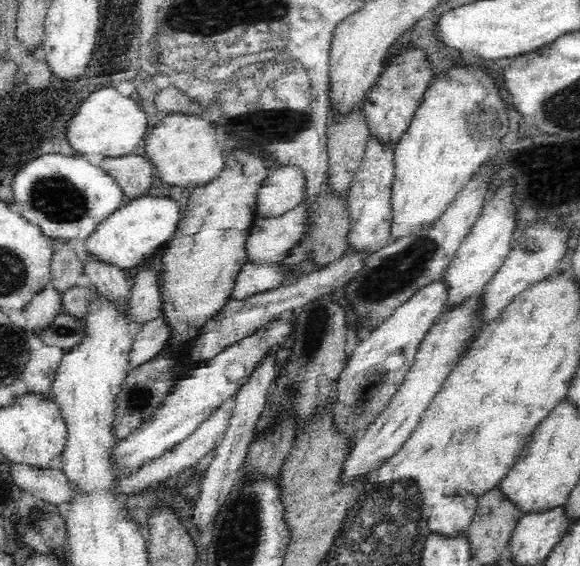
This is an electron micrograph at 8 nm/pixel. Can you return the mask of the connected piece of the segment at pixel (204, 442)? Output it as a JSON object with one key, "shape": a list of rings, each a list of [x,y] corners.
{"shape":[[[218,407],[204,422],[197,426],[188,438],[184,438],[182,442],[178,442],[176,446],[166,450],[162,456],[146,461],[135,473],[124,477],[123,481],[119,482],[119,490],[123,491],[123,494],[130,495],[147,487],[154,487],[162,480],[177,475],[185,469],[191,468],[194,464],[202,464],[216,448],[218,441],[224,436],[230,424],[230,416],[232,416],[230,410],[222,410]]]}

